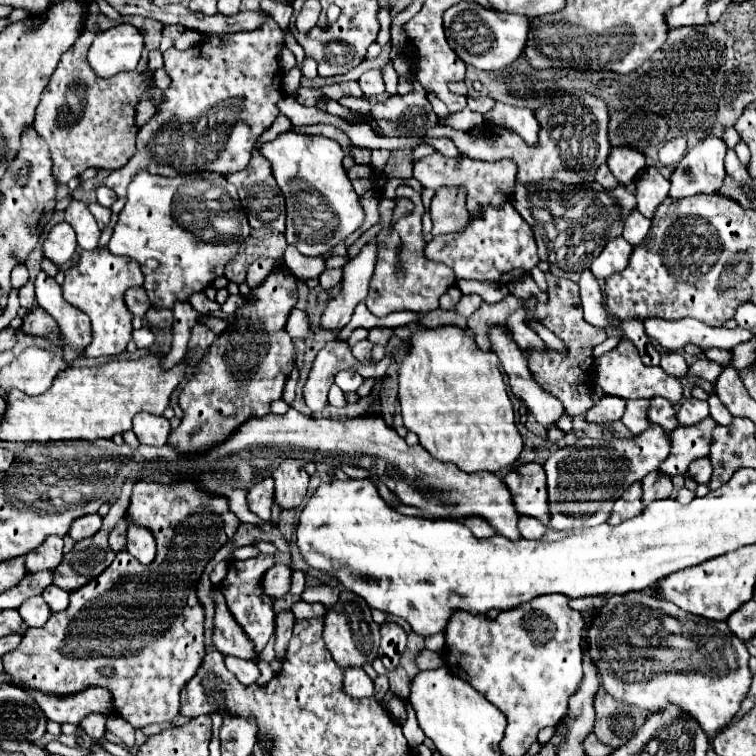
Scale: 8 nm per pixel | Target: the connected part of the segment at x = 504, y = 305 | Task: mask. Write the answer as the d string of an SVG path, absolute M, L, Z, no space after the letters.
M509 293L505 299L497 303L481 303L481 307L467 319L467 329L483 351L493 351L489 341L491 327L503 327L505 333L513 339L513 333L507 329L505 323L507 323L507 317L517 309L523 309L523 303L519 301L519 297L511 297Z

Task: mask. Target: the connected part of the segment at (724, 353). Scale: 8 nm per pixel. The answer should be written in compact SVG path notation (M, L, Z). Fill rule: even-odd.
M713 348L705 350L704 353L706 354L709 360L715 361L725 366L729 365L733 358L733 354L729 350Z

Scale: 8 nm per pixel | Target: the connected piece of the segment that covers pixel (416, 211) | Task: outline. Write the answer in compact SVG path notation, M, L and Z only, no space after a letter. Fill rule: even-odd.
M401 183L397 187L395 199L387 199L383 195L379 197L381 225L383 225L383 231L387 231L387 235L383 235L383 231L381 231L375 239L375 247L379 249L379 257L377 257L377 263L375 263L375 273L371 277L369 295L367 295L367 301L365 301L367 309L377 317L385 317L393 311L413 311L413 313L433 311L433 309L439 307L439 297L451 285L455 285L455 273L447 265L429 261L423 255L423 247L425 247L425 239L423 239L423 233L421 233L423 211L425 211L425 207L421 203L421 193L413 191L405 183ZM397 199L409 199L409 201L413 201L415 207L409 215L397 219L395 225L393 225L393 231L389 231ZM397 245L401 245L401 251L397 251Z

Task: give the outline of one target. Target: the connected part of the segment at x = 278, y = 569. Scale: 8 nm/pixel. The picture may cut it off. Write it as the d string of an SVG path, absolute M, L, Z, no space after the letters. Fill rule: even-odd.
M275 563L271 569L267 569L261 581L261 589L267 593L267 597L273 599L287 595L289 585L291 585L291 569L289 565L281 565L281 563Z

